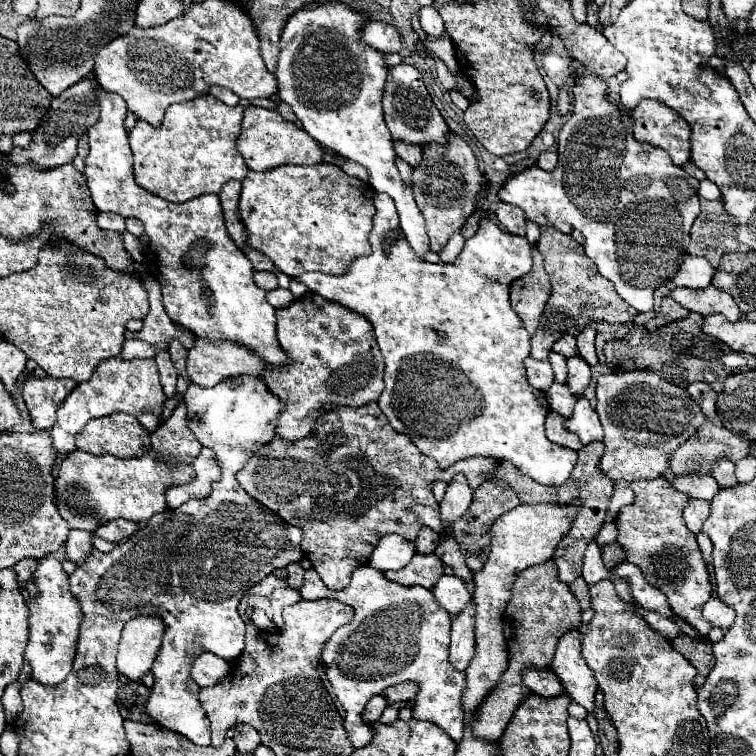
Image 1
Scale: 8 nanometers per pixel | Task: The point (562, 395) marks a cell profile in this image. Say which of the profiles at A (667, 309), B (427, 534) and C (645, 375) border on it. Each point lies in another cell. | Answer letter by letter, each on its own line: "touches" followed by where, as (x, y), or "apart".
A: apart
B: apart
C: apart

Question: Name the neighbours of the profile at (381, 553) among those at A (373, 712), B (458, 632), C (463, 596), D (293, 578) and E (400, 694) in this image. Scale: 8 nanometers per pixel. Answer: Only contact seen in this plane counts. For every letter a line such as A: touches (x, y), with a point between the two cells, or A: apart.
A: touches (365, 707)
B: touches (449, 635)
C: touches (440, 604)
D: touches (303, 580)
E: touches (405, 681)

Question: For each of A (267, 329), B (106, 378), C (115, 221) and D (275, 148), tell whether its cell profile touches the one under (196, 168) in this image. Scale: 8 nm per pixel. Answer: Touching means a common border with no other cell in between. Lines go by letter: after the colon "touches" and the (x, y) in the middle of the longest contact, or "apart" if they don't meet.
A: touches (155, 193)
B: apart
C: apart
D: touches (238, 136)

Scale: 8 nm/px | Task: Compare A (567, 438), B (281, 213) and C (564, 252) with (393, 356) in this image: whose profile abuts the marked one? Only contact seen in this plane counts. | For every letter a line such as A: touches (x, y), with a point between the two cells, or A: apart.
A: touches (553, 441)
B: touches (357, 257)
C: touches (529, 345)

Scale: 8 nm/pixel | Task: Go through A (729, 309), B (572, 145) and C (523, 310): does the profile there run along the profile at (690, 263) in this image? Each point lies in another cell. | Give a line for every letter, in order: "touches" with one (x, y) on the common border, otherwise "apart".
A: touches (690, 287)
B: touches (678, 268)
C: apart

